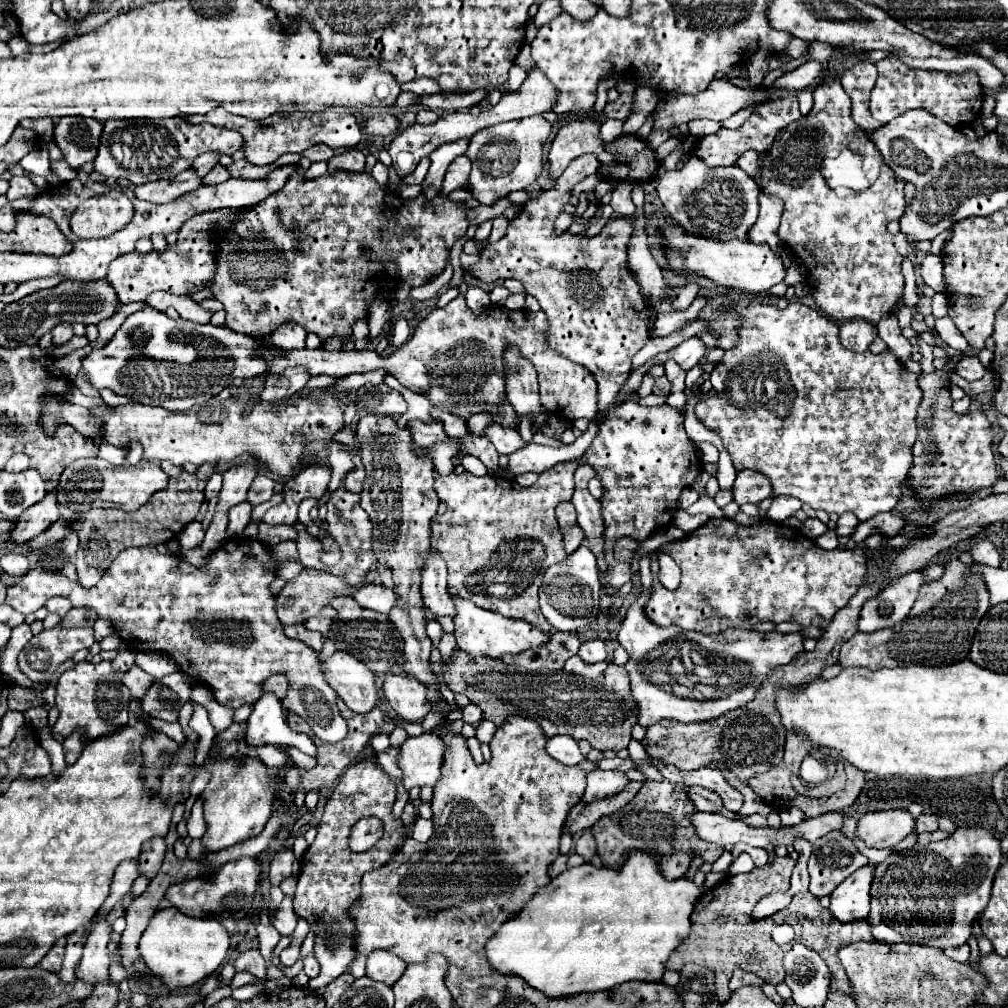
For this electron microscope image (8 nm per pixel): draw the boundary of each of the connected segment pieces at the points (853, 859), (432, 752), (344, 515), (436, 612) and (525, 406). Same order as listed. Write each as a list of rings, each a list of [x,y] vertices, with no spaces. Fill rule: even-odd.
[[[828,833],[812,845],[808,861],[810,893],[814,897],[830,895],[856,869],[868,865],[868,859],[842,833]]]
[[[420,735],[410,737],[400,747],[398,767],[404,773],[402,783],[406,789],[418,785],[430,785],[434,787],[440,779],[442,769],[442,757],[444,757],[444,743],[436,735]]]
[[[340,487],[336,493],[332,493],[332,497],[330,497],[326,507],[328,507],[328,515],[326,515],[328,533],[340,545],[342,559],[336,565],[332,565],[328,569],[322,569],[322,571],[338,575],[338,577],[344,577],[348,581],[348,585],[352,585],[352,587],[362,585],[366,575],[368,575],[368,571],[376,563],[376,557],[372,555],[372,549],[370,549],[370,545],[372,545],[372,541],[370,541],[372,523],[368,521],[368,515],[360,507],[360,495],[348,493],[348,491],[344,491],[344,487]]]
[[[430,553],[426,567],[422,571],[422,597],[424,607],[434,615],[434,619],[440,617],[456,617],[456,605],[448,597],[446,591],[446,569],[444,561],[440,561],[438,553]]]
[[[508,345],[504,351],[504,377],[506,377],[506,397],[512,403],[512,407],[518,411],[518,415],[534,415],[536,425],[544,425],[548,421],[548,413],[542,413],[540,397],[538,397],[538,379],[536,379],[536,369],[532,363],[524,357],[520,357],[520,351],[514,345]]]

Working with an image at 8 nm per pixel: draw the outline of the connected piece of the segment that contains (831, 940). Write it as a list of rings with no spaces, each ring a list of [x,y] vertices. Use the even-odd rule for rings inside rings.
[[[790,915],[790,919],[784,921],[784,923],[788,923],[788,925],[794,927],[794,931],[796,931],[796,941],[798,941],[798,943],[802,943],[802,945],[806,945],[808,949],[820,953],[820,957],[826,961],[826,965],[830,967],[830,973],[832,973],[832,985],[830,985],[830,987],[832,987],[832,989],[840,989],[840,991],[844,991],[844,993],[850,995],[850,983],[848,983],[846,973],[844,973],[844,967],[842,967],[842,963],[840,963],[840,959],[838,959],[838,949],[840,949],[842,945],[850,945],[850,943],[854,943],[854,941],[872,941],[874,937],[872,937],[872,933],[870,933],[870,929],[868,929],[868,921],[866,921],[866,919],[860,919],[860,921],[852,921],[852,923],[848,923],[848,925],[842,925],[842,923],[836,921],[836,919],[818,921],[818,919],[808,919],[808,917],[802,917],[802,915]]]

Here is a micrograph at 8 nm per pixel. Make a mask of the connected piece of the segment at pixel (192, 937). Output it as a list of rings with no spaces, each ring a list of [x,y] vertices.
[[[176,907],[156,911],[138,943],[140,957],[148,965],[150,973],[172,991],[192,987],[210,977],[226,959],[228,947],[230,935],[216,919],[192,919]]]

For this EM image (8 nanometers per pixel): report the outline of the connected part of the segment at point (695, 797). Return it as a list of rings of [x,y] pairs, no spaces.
[[[690,787],[690,797],[696,803],[696,807],[704,813],[718,813],[722,809],[722,799],[714,791],[708,791],[704,787]]]

